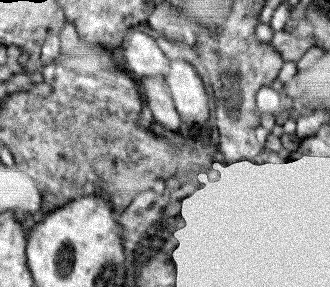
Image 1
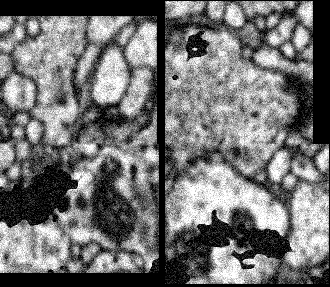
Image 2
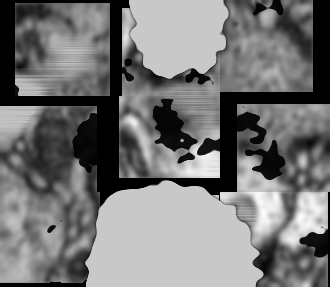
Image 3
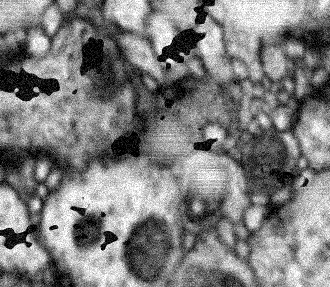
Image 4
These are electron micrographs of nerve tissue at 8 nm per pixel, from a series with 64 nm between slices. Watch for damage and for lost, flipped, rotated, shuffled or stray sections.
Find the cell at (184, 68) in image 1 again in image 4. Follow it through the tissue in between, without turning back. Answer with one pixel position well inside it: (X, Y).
(159, 31)

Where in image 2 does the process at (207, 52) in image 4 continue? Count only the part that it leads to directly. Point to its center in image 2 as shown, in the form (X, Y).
(107, 22)

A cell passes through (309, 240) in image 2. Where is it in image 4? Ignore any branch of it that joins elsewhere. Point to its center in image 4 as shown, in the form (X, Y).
(0, 222)

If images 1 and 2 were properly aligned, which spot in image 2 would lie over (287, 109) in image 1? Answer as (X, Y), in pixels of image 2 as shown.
(0, 101)

